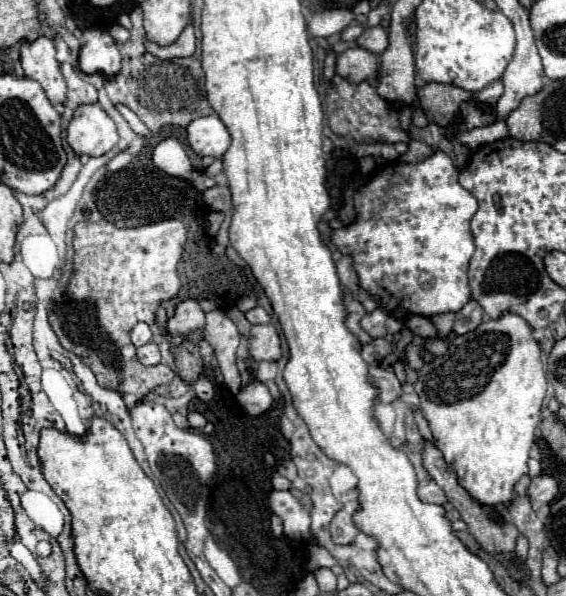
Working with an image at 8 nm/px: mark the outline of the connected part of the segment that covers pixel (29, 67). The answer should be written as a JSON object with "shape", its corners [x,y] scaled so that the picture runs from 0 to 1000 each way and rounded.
{"shape":[[[72,60],[58,70],[37,70],[37,107],[44,128],[65,134],[94,178],[115,174],[118,144],[97,97],[97,70]]]}

